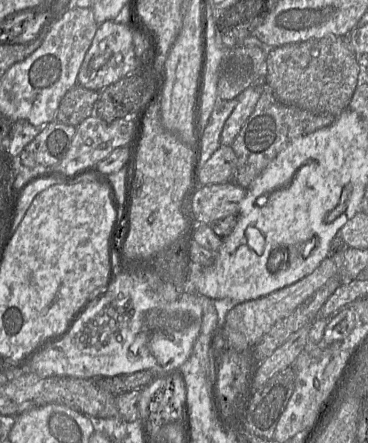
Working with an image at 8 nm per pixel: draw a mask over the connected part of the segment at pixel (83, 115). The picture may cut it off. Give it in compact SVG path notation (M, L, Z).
M77 84L62 98L52 122L77 127L94 114L94 106L99 96L99 92Z

